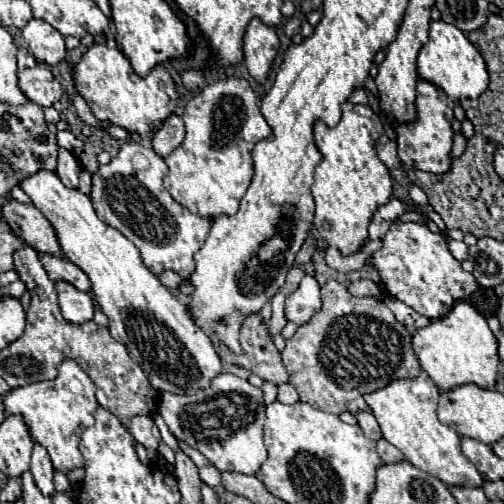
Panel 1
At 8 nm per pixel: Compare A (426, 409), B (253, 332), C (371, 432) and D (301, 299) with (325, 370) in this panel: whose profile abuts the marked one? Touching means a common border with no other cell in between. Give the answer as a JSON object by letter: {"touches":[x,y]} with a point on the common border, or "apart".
{"A":{"touches":[383,387]},"B":{"touches":[284,366]},"C":{"touches":[361,410]},"D":{"touches":[317,311]}}

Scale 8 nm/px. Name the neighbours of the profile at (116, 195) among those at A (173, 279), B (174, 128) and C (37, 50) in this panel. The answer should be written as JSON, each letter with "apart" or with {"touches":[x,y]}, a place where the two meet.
{"A":{"touches":[174,271]},"B":{"touches":[155,151]},"C":"apart"}

